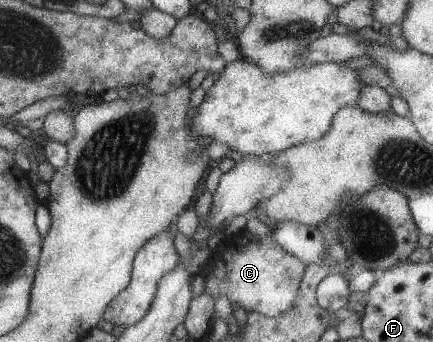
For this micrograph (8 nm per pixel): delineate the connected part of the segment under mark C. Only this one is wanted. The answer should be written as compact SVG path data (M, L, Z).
M247 228L238 234L224 234L221 246L214 250L206 268L204 292L214 300L221 295L247 312L279 317L290 310L301 290L307 265L300 257L288 253L270 234L256 236Z

